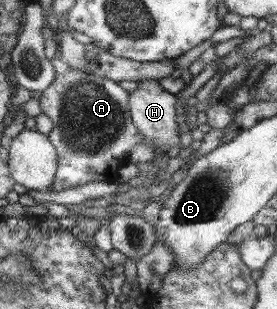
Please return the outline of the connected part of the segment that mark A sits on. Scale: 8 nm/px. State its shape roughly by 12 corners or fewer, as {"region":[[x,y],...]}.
{"region":[[69,67],[39,99],[53,190],[116,181],[135,144],[130,92]]}

